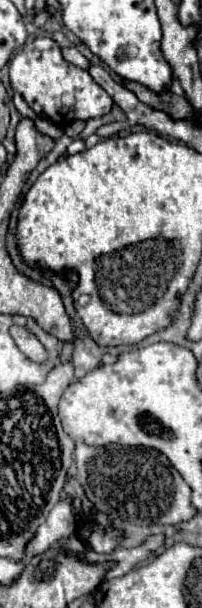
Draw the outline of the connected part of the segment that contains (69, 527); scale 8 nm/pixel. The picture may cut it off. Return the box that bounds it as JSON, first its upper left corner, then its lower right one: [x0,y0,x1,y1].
[27,497,77,555]

